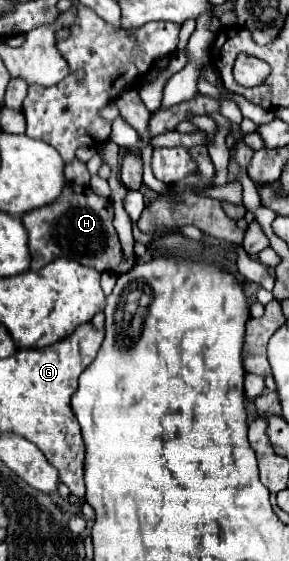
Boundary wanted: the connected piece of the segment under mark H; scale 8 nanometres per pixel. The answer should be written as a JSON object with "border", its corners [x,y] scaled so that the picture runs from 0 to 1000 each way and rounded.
{"border":[[[235,326],[215,340],[215,351],[201,351],[187,365],[159,365],[76,387],[76,398],[104,419],[104,480],[131,483],[194,458],[228,458],[249,465],[277,465],[298,476],[325,476],[346,487],[436,487],[457,476],[436,476],[443,465],[429,462],[388,390],[394,373],[381,355],[332,348],[311,333]]]}

